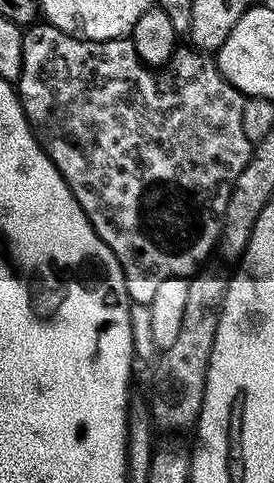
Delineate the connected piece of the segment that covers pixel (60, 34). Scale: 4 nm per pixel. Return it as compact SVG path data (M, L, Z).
M35 23L22 34L24 39L24 59L20 63L20 75L16 82L18 101L22 104L24 115L30 124L30 130L40 147L52 159L52 163L64 175L64 183L72 191L76 203L88 215L96 235L116 255L120 267L124 271L124 283L126 294L131 302L150 306L152 295L156 295L156 287L164 283L164 279L173 277L189 278L199 272L202 260L211 252L215 252L218 238L222 231L222 216L224 207L228 207L228 195L236 183L236 175L244 171L244 167L250 158L252 142L248 135L244 135L244 103L247 96L240 92L228 79L222 77L218 69L218 62L211 54L203 53L193 47L179 47L169 57L165 65L158 68L150 68L136 55L136 47L133 41L126 37L117 37L107 41L87 41L73 33L65 33L56 27L45 23Z

